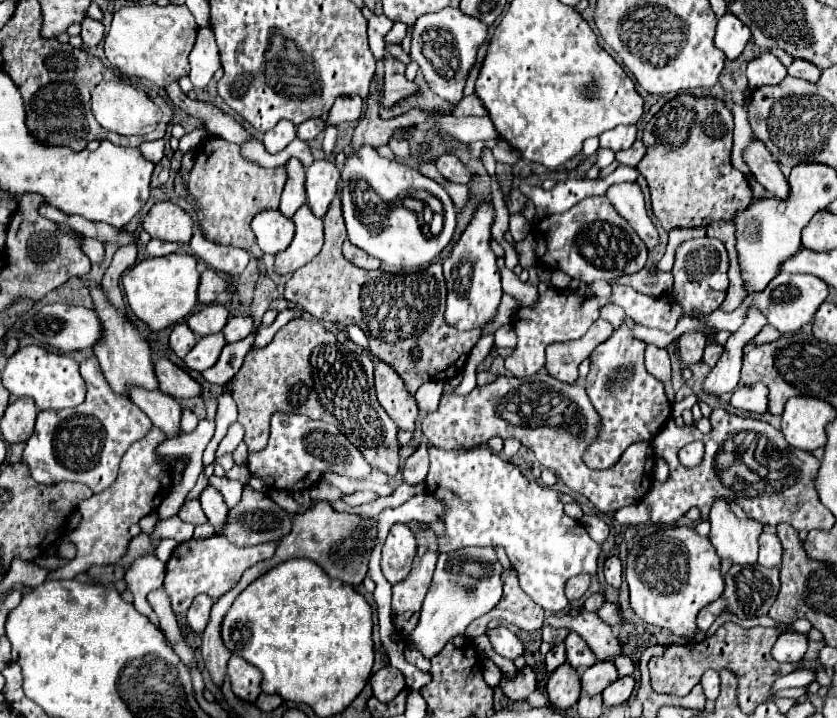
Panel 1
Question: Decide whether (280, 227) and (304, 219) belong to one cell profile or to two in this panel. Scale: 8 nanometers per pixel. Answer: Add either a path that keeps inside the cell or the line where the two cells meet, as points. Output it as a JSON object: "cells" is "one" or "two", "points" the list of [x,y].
{"cells":"two","points":[[275,256],[279,253],[282,253],[283,251],[286,251],[289,248],[289,245],[293,242],[295,234],[295,222],[292,219]]}

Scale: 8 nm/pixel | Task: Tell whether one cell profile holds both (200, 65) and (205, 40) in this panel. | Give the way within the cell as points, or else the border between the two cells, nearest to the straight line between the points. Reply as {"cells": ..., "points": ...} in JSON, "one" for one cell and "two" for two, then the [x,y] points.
{"cells":"one","points":[[200,58]]}

